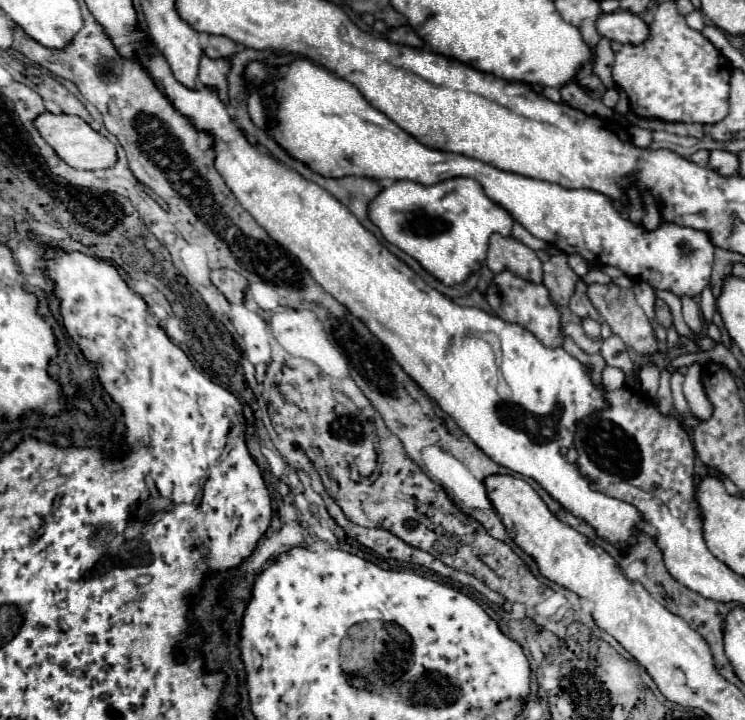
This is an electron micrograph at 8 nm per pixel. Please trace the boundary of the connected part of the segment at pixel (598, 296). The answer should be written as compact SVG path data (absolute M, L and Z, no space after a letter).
M594 283L594 285L588 287L588 297L594 303L594 307L598 309L598 313L606 319L612 333L618 335L626 343L626 347L634 349L640 355L658 353L658 341L654 337L652 325L650 325L648 317L646 317L646 313L642 311L642 307L638 307L632 289L622 289L622 287L614 285L614 283L610 283L610 285L596 285Z

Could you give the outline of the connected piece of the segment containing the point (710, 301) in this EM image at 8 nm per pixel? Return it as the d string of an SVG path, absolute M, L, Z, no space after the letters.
M706 287L704 291L702 291L702 301L700 301L700 309L702 309L702 313L704 313L704 317L706 317L706 323L710 323L712 321L712 313L714 313L714 303L716 303L716 299L714 299L714 295L712 295L712 289L710 287Z

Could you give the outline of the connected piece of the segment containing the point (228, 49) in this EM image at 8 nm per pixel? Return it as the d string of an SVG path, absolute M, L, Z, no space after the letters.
M210 35L208 43L204 47L204 53L210 59L218 59L218 57L228 57L228 55L236 53L236 47L234 47L234 41L224 35Z

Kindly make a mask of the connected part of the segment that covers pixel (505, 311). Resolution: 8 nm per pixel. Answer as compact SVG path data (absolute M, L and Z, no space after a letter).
M504 271L494 277L492 287L486 293L486 301L490 307L506 321L516 321L518 325L526 327L530 333L534 333L544 345L548 347L560 347L564 343L564 337L560 335L560 313L556 305L548 297L548 289L544 285L534 285L530 281L518 279L512 273Z

